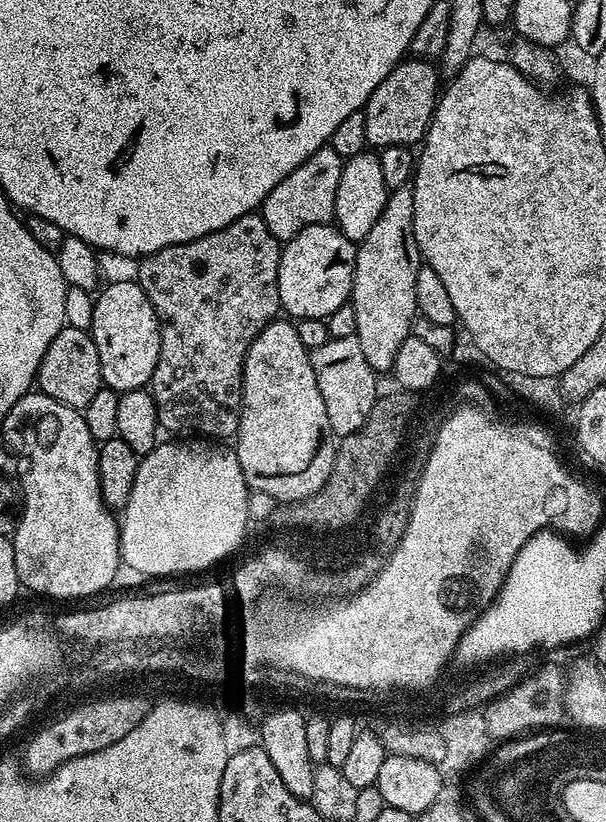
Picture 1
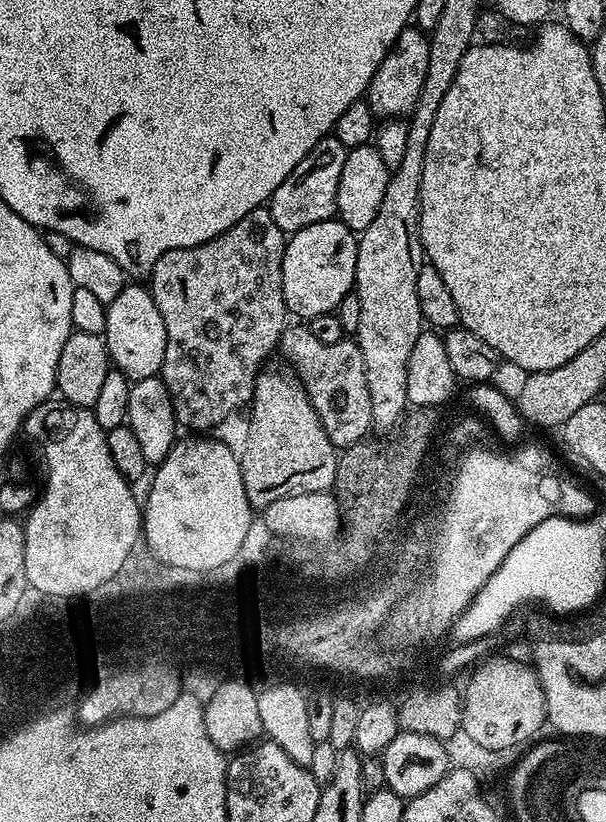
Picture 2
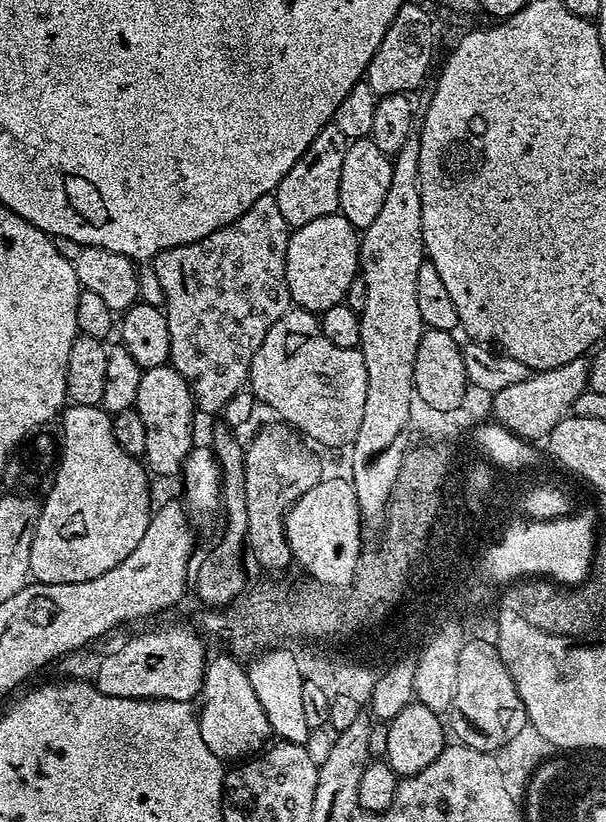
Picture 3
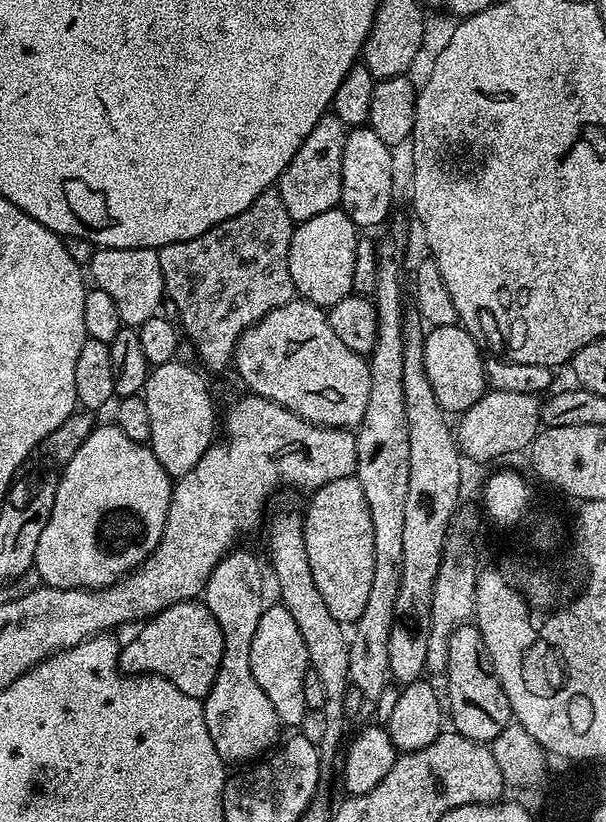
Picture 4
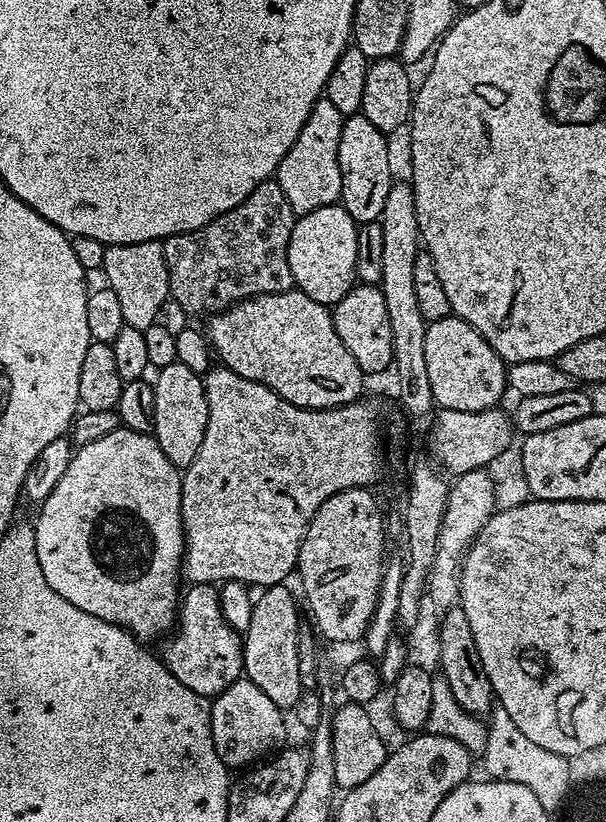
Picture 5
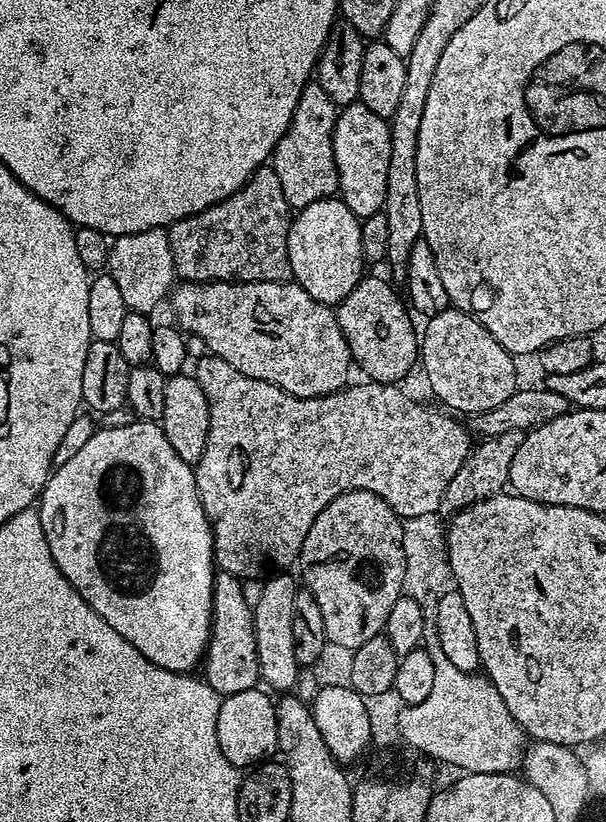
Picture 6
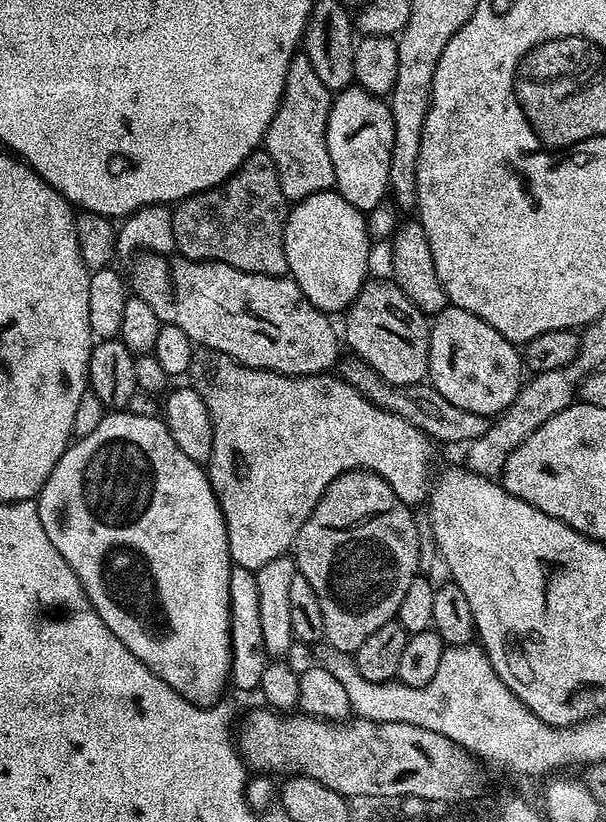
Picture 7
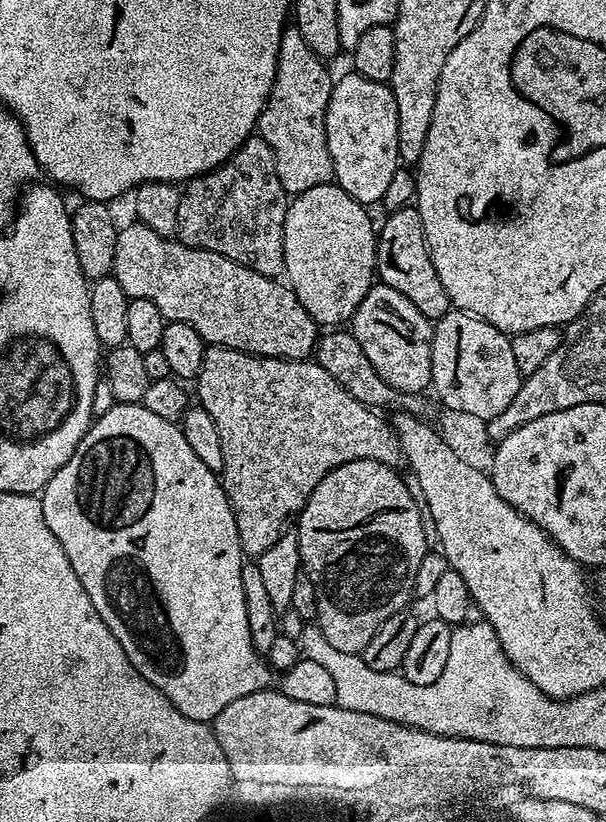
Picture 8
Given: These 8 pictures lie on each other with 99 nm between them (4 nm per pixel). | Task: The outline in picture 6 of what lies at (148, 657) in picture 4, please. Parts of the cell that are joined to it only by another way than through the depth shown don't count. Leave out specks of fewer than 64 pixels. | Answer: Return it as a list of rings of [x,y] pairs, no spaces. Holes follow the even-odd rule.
[[[217,571],[212,582],[212,636],[208,640],[208,650],[202,661],[202,679],[222,698],[255,689],[261,683],[258,666],[258,642],[254,634],[252,621],[253,605],[244,597],[241,577],[232,576],[229,572]]]

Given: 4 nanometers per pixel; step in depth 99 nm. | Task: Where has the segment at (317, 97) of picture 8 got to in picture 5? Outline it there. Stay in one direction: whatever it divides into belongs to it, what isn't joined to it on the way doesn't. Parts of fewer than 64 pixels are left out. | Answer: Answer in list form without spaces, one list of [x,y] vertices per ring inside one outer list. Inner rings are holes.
[[[321,98],[310,110],[310,118],[306,118],[298,138],[294,138],[294,146],[290,146],[286,158],[276,167],[276,184],[282,186],[282,194],[286,194],[286,202],[290,202],[297,217],[339,201],[342,170],[338,166],[338,142],[345,119],[331,102]]]

